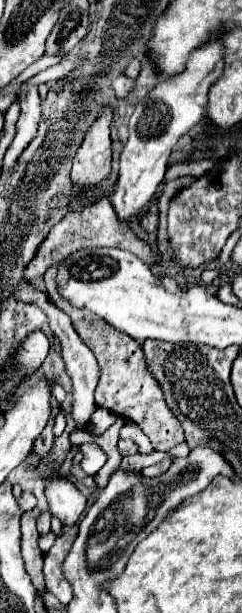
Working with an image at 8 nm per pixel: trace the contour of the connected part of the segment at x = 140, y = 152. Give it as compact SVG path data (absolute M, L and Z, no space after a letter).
M209 40L191 54L185 72L171 78L161 78L147 98L135 106L129 124L131 134L121 152L117 190L111 196L115 214L119 220L123 220L123 224L131 224L131 220L145 212L165 176L173 146L203 118L209 86L223 74L223 52L225 48L219 44L219 40Z

